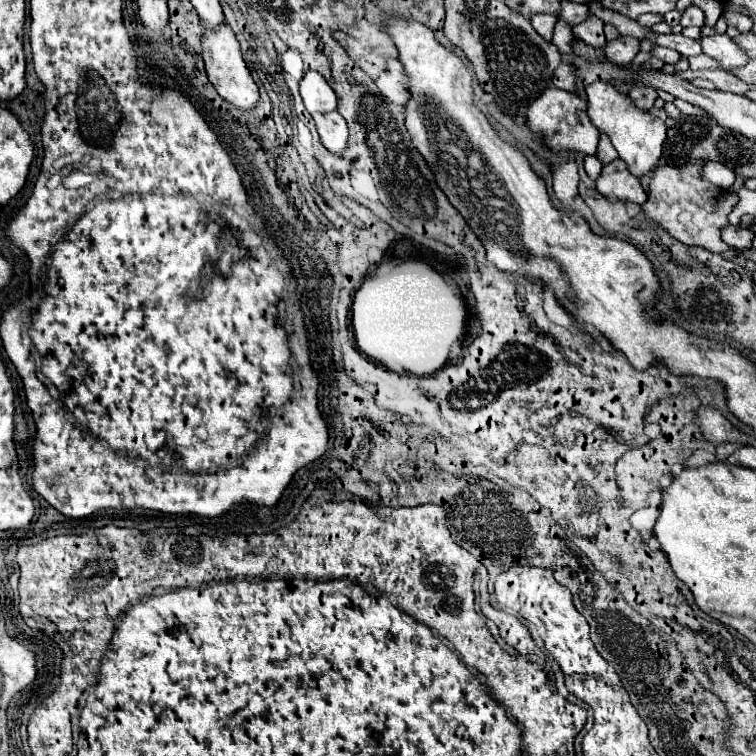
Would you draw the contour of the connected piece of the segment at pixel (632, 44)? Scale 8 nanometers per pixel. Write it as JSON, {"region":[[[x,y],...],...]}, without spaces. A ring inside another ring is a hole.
{"region":[[[620,35],[618,39],[608,41],[604,51],[606,51],[606,57],[610,63],[628,65],[636,57],[636,53],[640,51],[640,41],[630,35]]]}

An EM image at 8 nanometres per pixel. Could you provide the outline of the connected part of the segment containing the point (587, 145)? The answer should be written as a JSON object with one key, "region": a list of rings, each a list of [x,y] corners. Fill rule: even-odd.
{"region":[[[548,87],[530,107],[528,107],[528,125],[534,133],[540,133],[546,141],[548,147],[552,147],[554,151],[568,151],[568,153],[582,153],[582,155],[592,155],[596,153],[598,147],[598,129],[590,123],[590,117],[586,113],[586,103],[576,97],[574,93],[556,89],[556,87]]]}

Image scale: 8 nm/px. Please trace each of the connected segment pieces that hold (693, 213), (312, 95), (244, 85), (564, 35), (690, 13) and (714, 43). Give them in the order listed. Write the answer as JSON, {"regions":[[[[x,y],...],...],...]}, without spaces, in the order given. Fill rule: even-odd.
{"regions":[[[[692,161],[682,167],[660,165],[656,167],[648,199],[642,203],[642,211],[670,235],[686,245],[698,245],[714,253],[728,249],[720,239],[720,229],[728,225],[728,215],[738,203],[738,195],[728,189],[720,189],[702,177],[702,167],[706,161]]],[[[308,71],[300,79],[300,95],[310,113],[336,109],[336,93],[318,71]]],[[[226,23],[218,25],[214,29],[204,29],[202,31],[202,57],[204,57],[204,63],[206,63],[208,79],[216,87],[216,91],[226,101],[230,101],[232,105],[250,111],[260,97],[258,95],[258,85],[254,83],[254,79],[252,79],[252,75],[250,75],[250,71],[248,71],[248,67],[242,59],[240,43],[238,43],[234,31]]],[[[558,17],[556,21],[556,29],[554,29],[554,43],[558,45],[558,49],[564,53],[564,47],[570,47],[572,41],[572,33],[570,33],[570,25]]],[[[690,7],[690,9],[686,9],[684,15],[682,15],[680,25],[682,25],[683,28],[689,26],[703,27],[705,25],[705,15],[702,9],[698,9],[698,7]]],[[[728,35],[702,37],[700,45],[702,45],[702,51],[706,55],[714,57],[716,61],[720,61],[722,69],[726,69],[726,71],[732,67],[740,67],[748,59],[748,55],[742,49],[738,49],[738,45]]]]}

